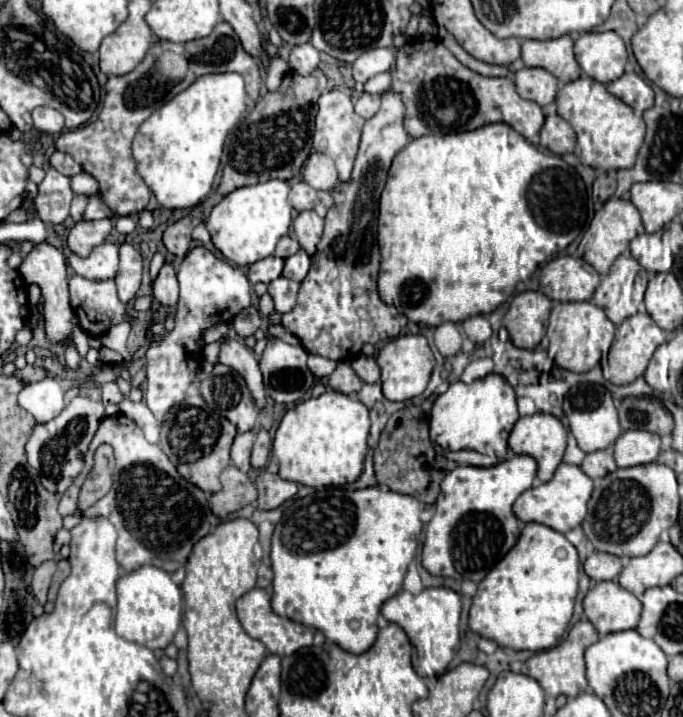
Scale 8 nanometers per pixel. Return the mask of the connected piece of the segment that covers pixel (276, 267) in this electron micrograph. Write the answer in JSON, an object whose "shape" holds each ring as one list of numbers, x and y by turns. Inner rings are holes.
{"shape":[[266,257,262,261,256,261,250,265,250,271,248,271,248,279,250,283,270,283,274,279,278,279,282,275,282,269,284,269,284,259,280,257]]}

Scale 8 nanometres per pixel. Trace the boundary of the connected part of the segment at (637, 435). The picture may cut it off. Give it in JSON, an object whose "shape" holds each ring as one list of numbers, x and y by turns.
{"shape":[[630,429,614,443,614,459,618,467,632,467,656,461,660,453,660,437,656,433]]}

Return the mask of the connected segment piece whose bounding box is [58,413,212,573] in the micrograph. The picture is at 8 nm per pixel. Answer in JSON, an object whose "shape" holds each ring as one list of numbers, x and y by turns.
{"shape":[[122,413,104,417,104,421,100,423,90,443,90,449,84,457,82,473,74,479,74,483,66,489,66,493,58,503,60,515,76,513,74,505,78,489,92,467,94,445,106,441,110,441,110,445,114,447,116,457,114,483,112,489,82,515,88,519,106,517,116,527,118,531,116,561,126,573,136,569,136,565,156,565,160,569,168,569,168,573,176,571,180,565,188,561,188,555,192,553,194,545,210,533,212,511,206,503,204,491,200,491,196,485,180,477,176,467,164,455,164,451,156,443,148,443,142,429]]}

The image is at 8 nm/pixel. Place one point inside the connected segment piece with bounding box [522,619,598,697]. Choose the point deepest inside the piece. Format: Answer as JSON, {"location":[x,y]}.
{"location":[560,671]}

